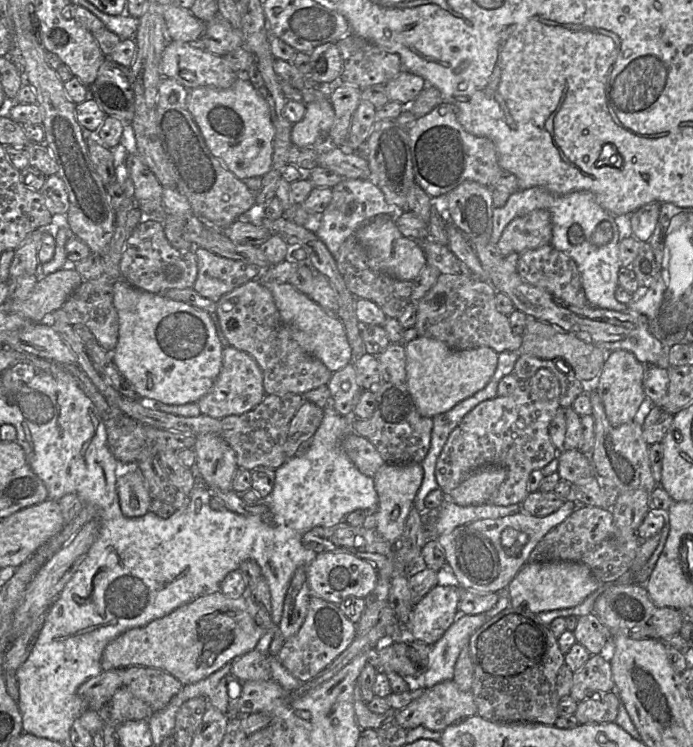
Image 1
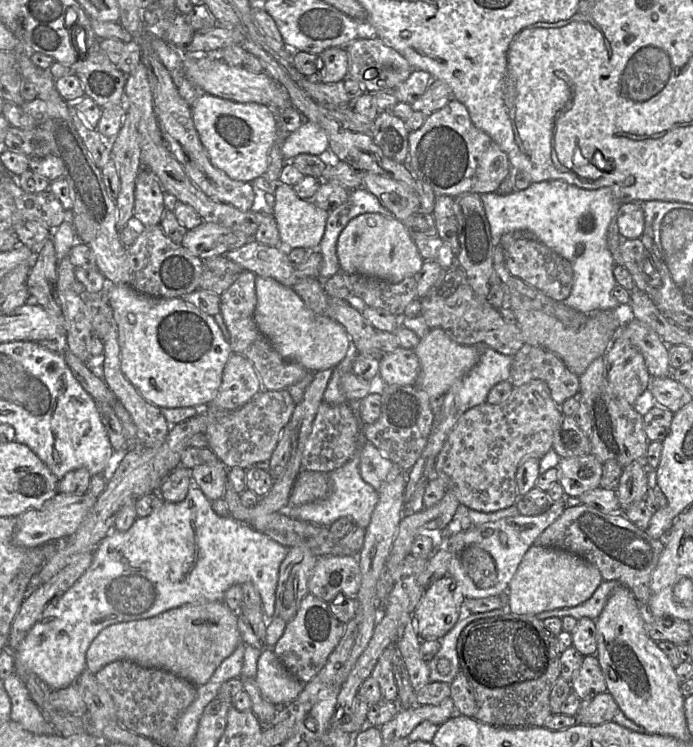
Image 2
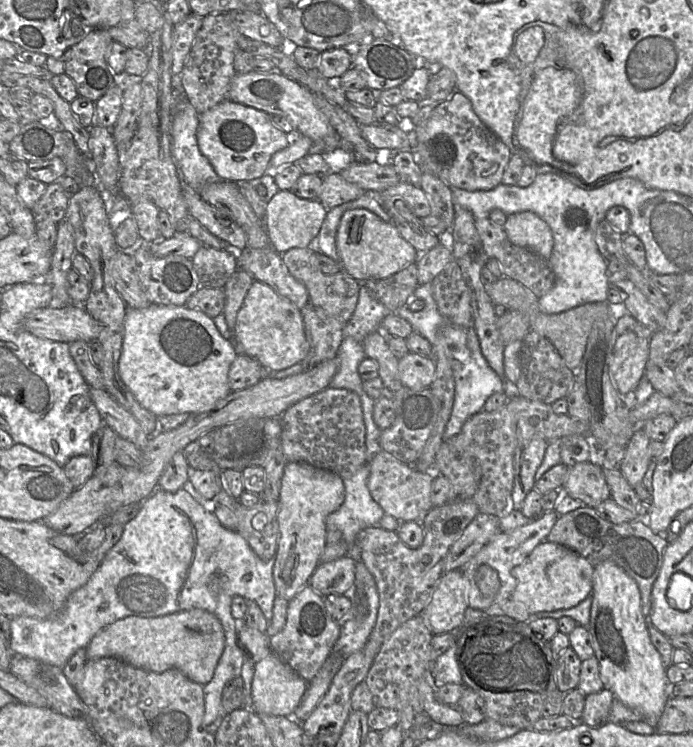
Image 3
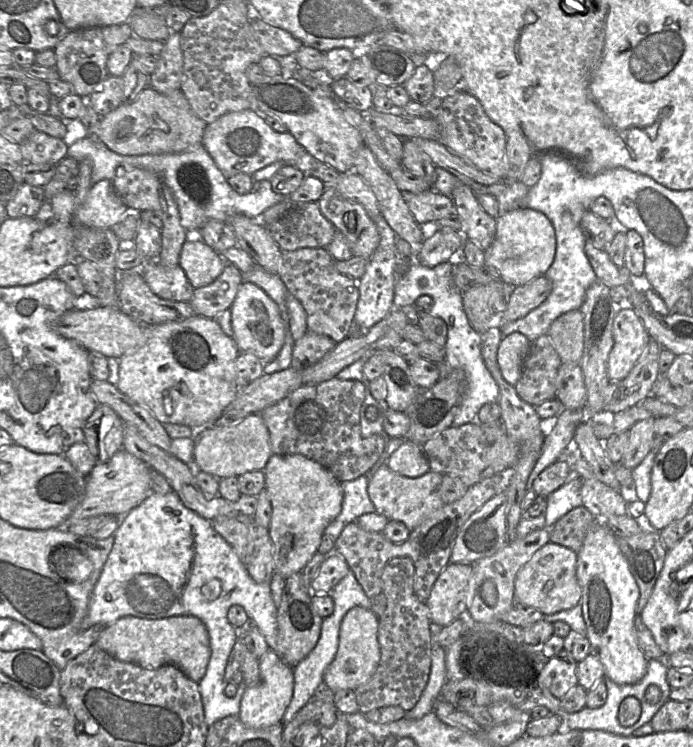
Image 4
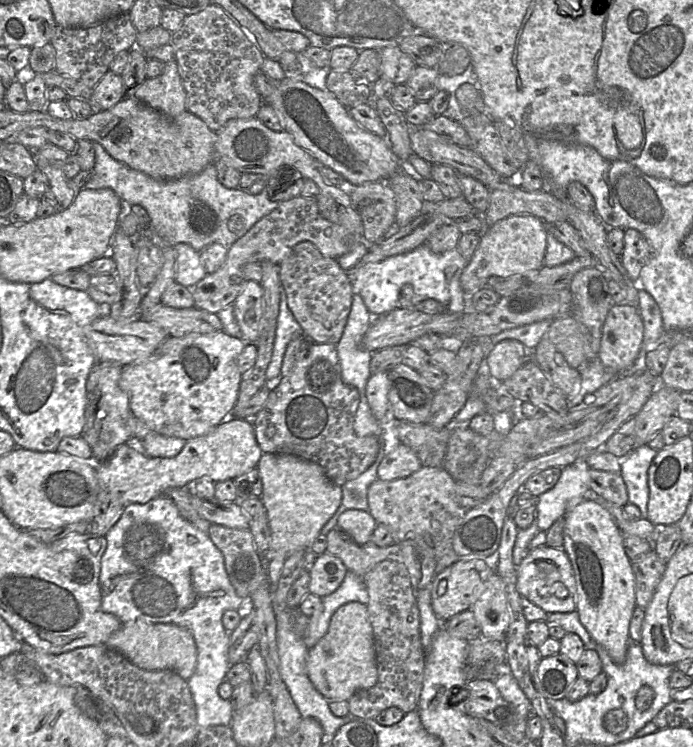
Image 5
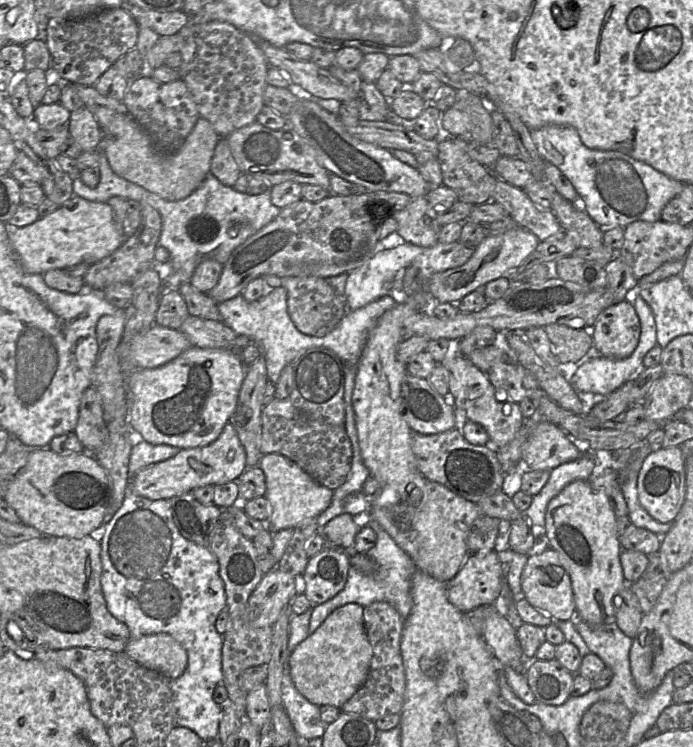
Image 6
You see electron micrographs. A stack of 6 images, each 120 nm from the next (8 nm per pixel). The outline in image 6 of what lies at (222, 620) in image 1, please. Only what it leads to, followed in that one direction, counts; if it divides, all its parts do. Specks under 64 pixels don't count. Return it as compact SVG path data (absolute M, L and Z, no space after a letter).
M165 633L129 639L124 652L139 665L160 673L170 680L180 677L186 670L186 650Z

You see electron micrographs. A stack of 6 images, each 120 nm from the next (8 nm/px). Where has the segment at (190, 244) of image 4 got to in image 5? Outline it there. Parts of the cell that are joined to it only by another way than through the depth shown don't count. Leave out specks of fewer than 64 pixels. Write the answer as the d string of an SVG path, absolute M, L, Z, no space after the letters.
M186 243L177 244L174 248L176 252L175 280L191 288L207 275L200 262L200 252Z

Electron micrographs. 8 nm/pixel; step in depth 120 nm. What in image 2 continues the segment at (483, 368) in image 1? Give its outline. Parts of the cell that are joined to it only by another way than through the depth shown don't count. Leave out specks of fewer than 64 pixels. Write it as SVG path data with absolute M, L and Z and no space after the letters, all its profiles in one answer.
M433 328L413 349L420 362L416 386L423 390L430 400L443 397L450 387L479 361L482 347L461 345L452 340L444 330Z

